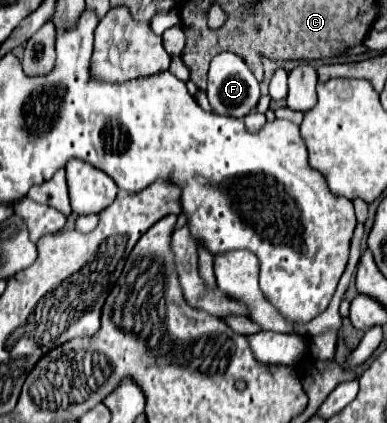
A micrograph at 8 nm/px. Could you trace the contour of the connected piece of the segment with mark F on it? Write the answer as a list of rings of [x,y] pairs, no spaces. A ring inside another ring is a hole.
[[[221,53],[221,55],[213,57],[211,67],[209,67],[207,97],[209,97],[213,113],[243,119],[245,115],[249,115],[257,107],[257,101],[261,97],[259,95],[259,81],[255,79],[255,75],[251,73],[251,69],[245,65],[245,61],[241,57],[237,57],[235,53]]]

